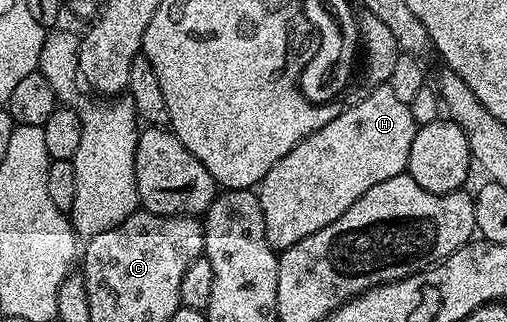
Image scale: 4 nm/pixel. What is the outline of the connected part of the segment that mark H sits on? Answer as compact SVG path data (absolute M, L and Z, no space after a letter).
M389 83L369 90L371 92L363 100L356 101L351 108L343 107L338 116L328 122L328 126L320 126L320 130L288 150L288 154L284 154L284 158L280 158L280 162L276 162L276 166L264 174L262 183L257 185L260 210L264 210L266 240L275 250L296 246L296 242L308 238L308 234L324 230L324 226L336 222L336 218L340 218L340 214L344 214L344 210L348 210L356 198L368 194L372 186L388 182L388 178L396 178L406 172L408 154L412 150L412 138L416 131L410 106L392 94Z

